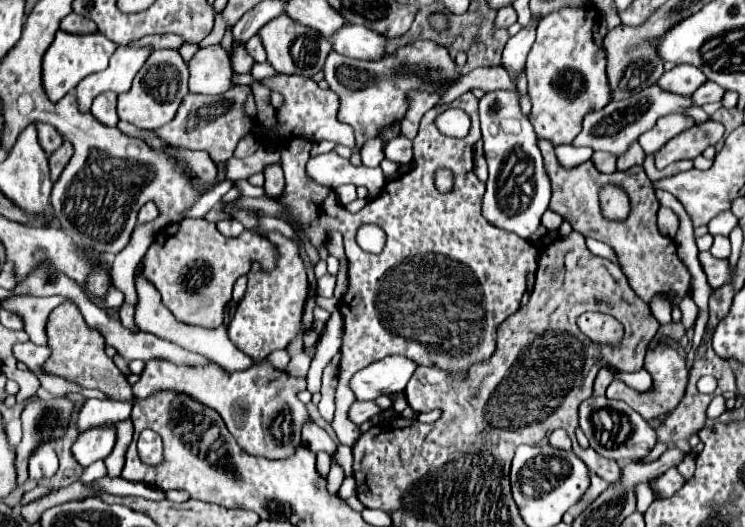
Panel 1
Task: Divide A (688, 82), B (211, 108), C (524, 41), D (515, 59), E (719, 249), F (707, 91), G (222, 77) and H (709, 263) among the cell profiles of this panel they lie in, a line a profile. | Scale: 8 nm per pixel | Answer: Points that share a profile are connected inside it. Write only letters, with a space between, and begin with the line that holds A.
A
B
C D
E
F
G
H

